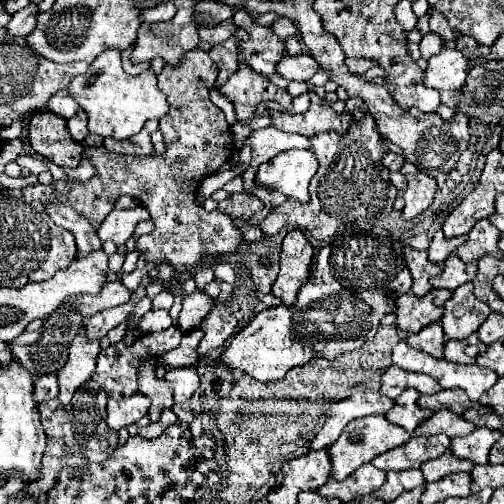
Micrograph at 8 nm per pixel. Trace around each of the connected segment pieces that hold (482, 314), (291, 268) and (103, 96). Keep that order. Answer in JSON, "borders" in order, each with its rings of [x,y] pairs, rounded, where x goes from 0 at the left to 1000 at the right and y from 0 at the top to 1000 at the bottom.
{"borders":[[[[938,562],[911,565],[879,605],[875,649],[887,673],[927,673],[966,633],[974,613],[938,585]]],[[[573,458],[558,490],[558,538],[538,581],[565,605],[581,605],[597,565],[609,562],[621,522],[621,490],[601,458]]],[[[216,97],[204,101],[177,133],[169,149],[153,149],[137,165],[137,188],[169,216],[173,224],[173,256],[177,264],[224,276],[256,276],[276,264],[288,240],[319,236],[331,220],[331,196],[312,173],[308,145],[284,141],[276,153],[252,153],[240,133],[240,101]]]]}

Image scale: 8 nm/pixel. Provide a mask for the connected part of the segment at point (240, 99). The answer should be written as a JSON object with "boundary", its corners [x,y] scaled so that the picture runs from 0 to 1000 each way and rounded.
{"boundary":[[[478,129],[470,145],[454,153],[454,161],[435,177],[458,204],[510,212],[518,200],[546,200],[562,216],[577,216],[577,188],[546,169],[538,169],[526,153],[506,145],[494,129]]]}

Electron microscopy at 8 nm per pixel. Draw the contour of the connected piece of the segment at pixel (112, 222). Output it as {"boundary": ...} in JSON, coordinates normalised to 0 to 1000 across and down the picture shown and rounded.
{"boundary":[[[280,407],[264,415],[224,415],[196,450],[192,466],[200,478],[224,478],[228,486],[244,486],[264,466],[272,442],[292,435],[296,435],[296,419]]]}

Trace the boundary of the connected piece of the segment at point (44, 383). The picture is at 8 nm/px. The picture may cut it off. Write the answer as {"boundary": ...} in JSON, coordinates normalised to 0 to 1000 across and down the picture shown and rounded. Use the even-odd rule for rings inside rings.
{"boundary":[[[97,740],[97,744],[85,744],[85,748],[69,752],[69,800],[109,792],[113,780],[117,780],[113,740]]]}

